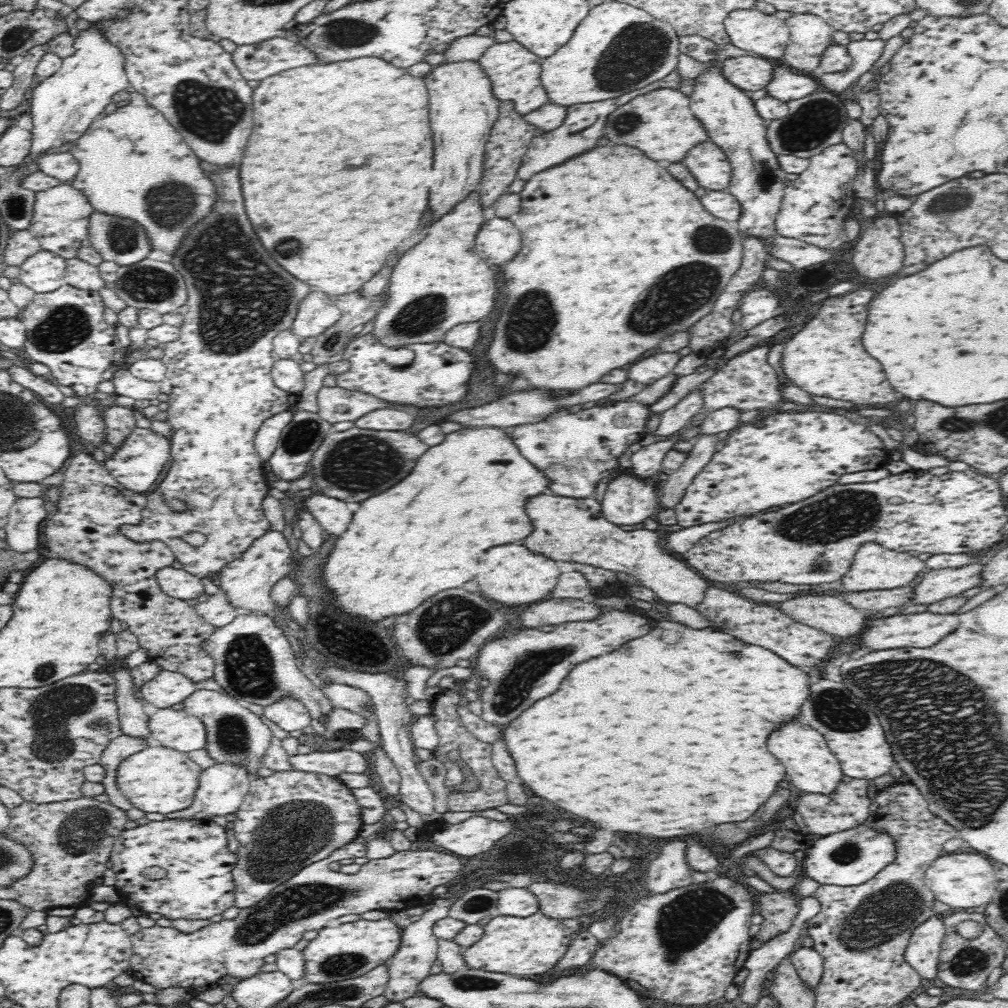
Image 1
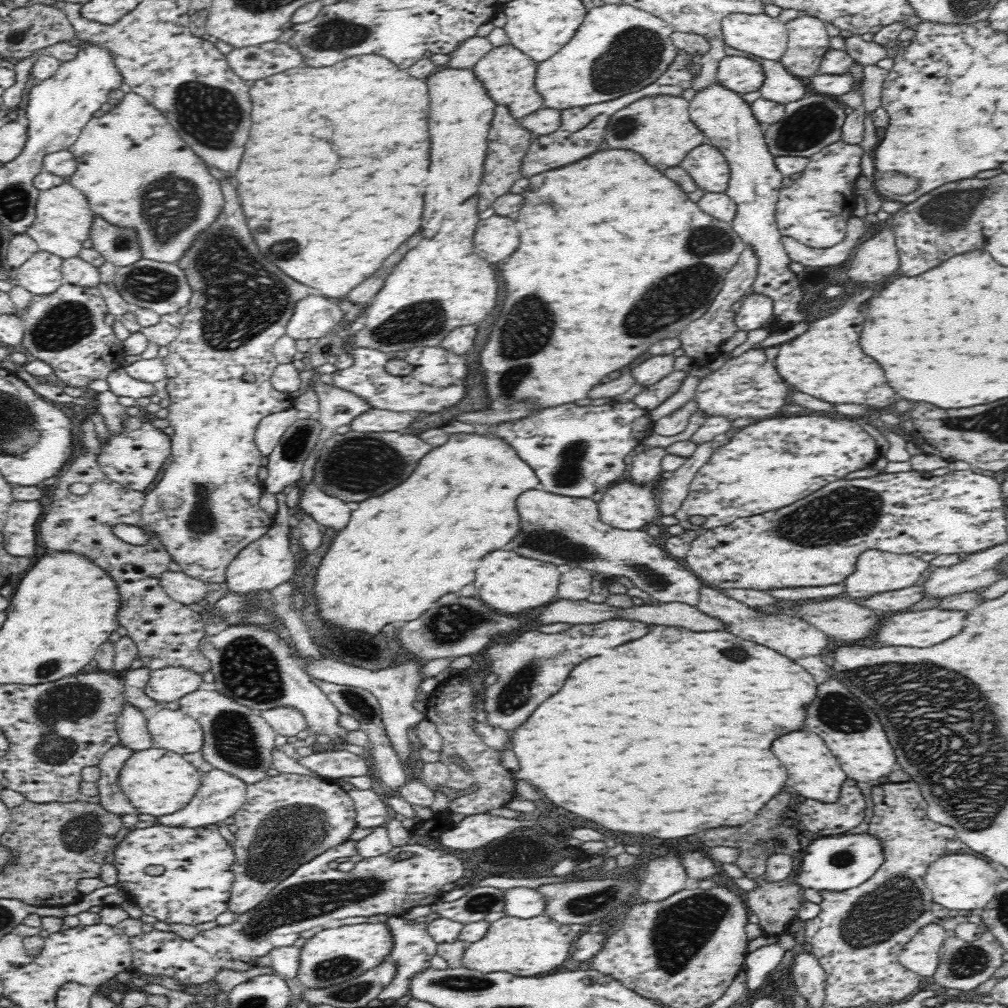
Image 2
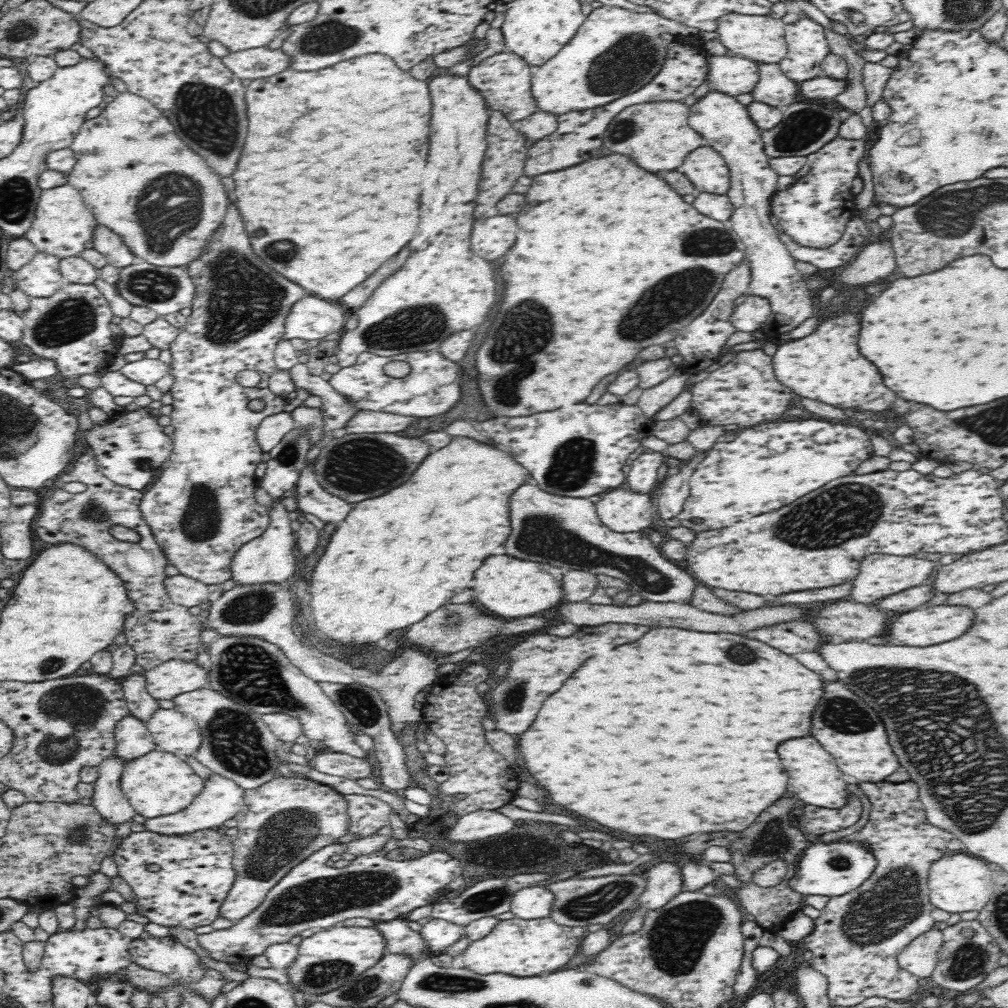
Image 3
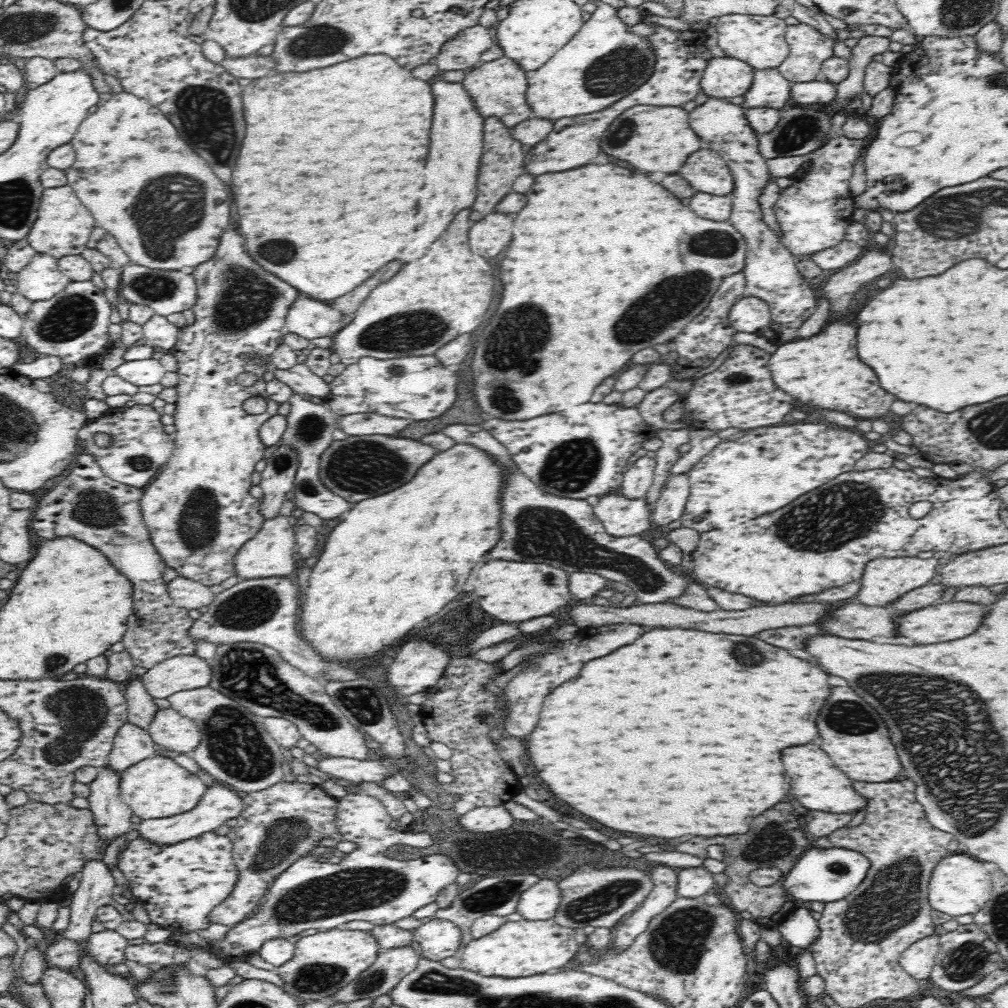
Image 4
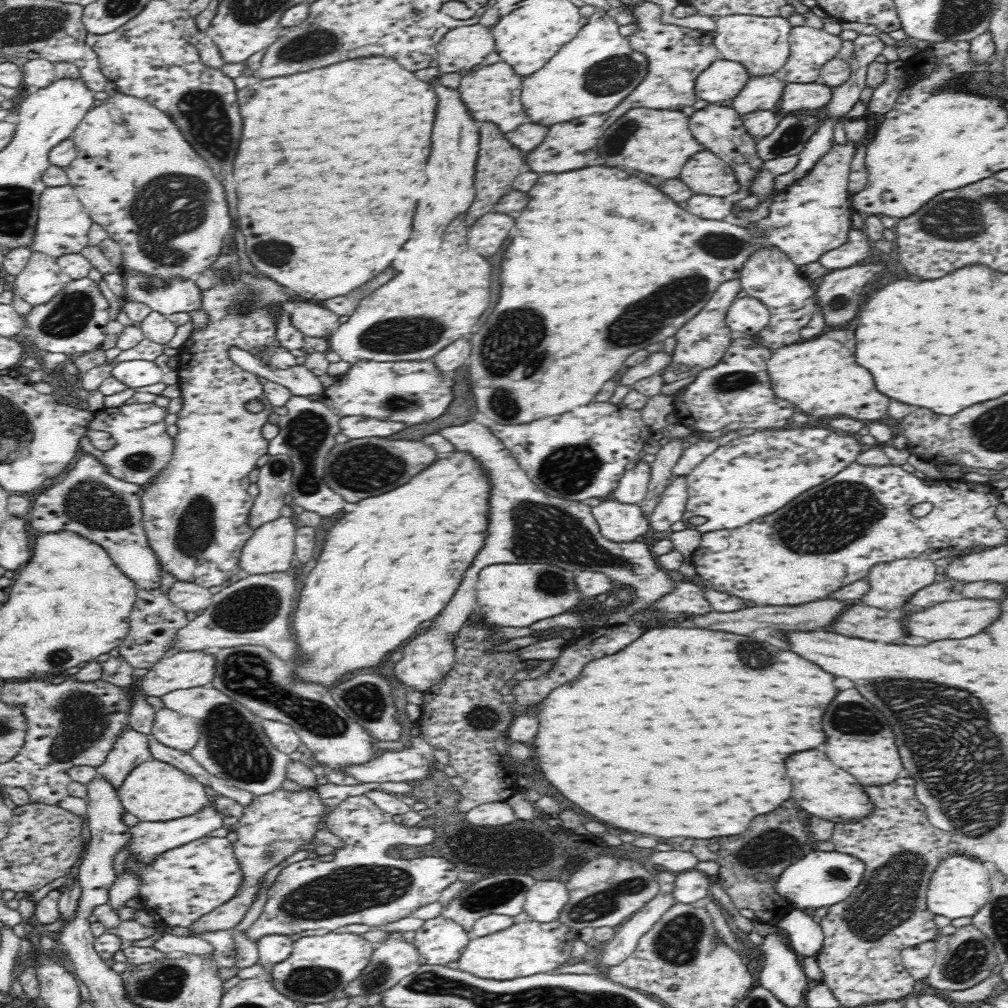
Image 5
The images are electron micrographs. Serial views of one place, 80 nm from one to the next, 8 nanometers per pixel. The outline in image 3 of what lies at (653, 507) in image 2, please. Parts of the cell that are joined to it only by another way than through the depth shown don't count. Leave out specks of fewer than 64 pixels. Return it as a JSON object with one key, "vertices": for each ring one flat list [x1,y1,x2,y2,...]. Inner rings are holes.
{"vertices":[[626,485,606,491,601,498,595,504,597,515,610,530,618,533,649,528,657,511,650,493,632,490]]}

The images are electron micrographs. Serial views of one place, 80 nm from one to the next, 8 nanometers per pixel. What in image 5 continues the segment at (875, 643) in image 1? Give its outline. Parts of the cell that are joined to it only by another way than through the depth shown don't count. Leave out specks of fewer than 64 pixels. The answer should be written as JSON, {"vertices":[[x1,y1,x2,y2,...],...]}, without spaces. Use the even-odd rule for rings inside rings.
{"vertices":[[956,600,956,602,942,602,932,608,926,608,922,612,916,612,906,618,906,630,912,636,926,638,930,642,946,640,946,638,968,638,978,632,982,632,994,618,1000,614,1000,602,998,600]]}

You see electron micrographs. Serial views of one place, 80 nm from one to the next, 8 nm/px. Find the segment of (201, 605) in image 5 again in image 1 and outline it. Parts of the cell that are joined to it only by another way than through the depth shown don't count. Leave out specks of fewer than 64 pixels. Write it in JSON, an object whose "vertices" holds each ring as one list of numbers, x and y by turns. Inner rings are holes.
{"vertices":[[166,566,158,570,155,576,163,592,172,598,187,601,197,598,205,591,200,577,183,568]]}

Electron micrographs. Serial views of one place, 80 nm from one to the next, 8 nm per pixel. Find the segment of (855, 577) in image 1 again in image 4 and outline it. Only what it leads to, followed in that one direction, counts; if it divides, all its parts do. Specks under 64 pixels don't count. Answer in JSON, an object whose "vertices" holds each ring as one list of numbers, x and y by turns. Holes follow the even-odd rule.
{"vertices":[[878,557,870,562,866,562,864,572,858,580,860,583,860,590,856,594,856,598,866,606,882,606,886,607,890,602,900,598,902,594,910,592,918,587,930,583,934,575,938,573,940,564,938,559,931,558,918,558,914,557,896,557,886,558]]}

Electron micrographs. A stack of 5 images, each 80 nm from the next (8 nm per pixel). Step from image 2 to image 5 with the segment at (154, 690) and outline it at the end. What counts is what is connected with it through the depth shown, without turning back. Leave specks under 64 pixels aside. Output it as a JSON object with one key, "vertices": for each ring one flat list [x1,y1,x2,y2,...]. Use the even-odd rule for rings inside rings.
{"vertices":[[178,651,158,661,142,677,140,686,147,696,163,697,173,690,209,686,214,679,215,655,203,651]]}

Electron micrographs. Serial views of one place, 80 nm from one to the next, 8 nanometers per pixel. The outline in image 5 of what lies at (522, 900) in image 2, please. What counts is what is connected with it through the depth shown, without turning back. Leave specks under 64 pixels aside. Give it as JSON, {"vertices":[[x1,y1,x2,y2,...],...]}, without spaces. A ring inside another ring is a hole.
{"vertices":[[544,880,528,890,522,908,530,921,553,922,559,918,567,899,568,890,564,882]]}

